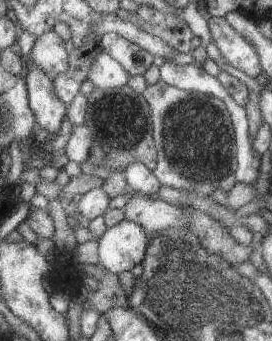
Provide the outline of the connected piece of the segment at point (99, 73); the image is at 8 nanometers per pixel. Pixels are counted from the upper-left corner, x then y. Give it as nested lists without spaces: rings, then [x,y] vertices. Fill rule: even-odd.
[[[104,52],[93,57],[93,62],[87,71],[87,79],[91,81],[94,88],[119,88],[125,85],[128,78],[126,70]]]

